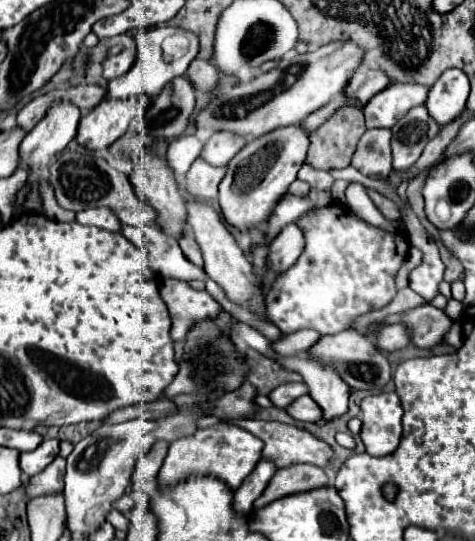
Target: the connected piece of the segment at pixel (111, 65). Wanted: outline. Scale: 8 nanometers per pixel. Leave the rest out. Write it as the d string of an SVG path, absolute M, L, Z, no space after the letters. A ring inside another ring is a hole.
M124 49L122 53L118 55L110 55L106 61L104 61L104 71L102 71L102 77L104 79L116 79L120 75L124 75L124 71L128 71L132 67L132 51L130 49Z

